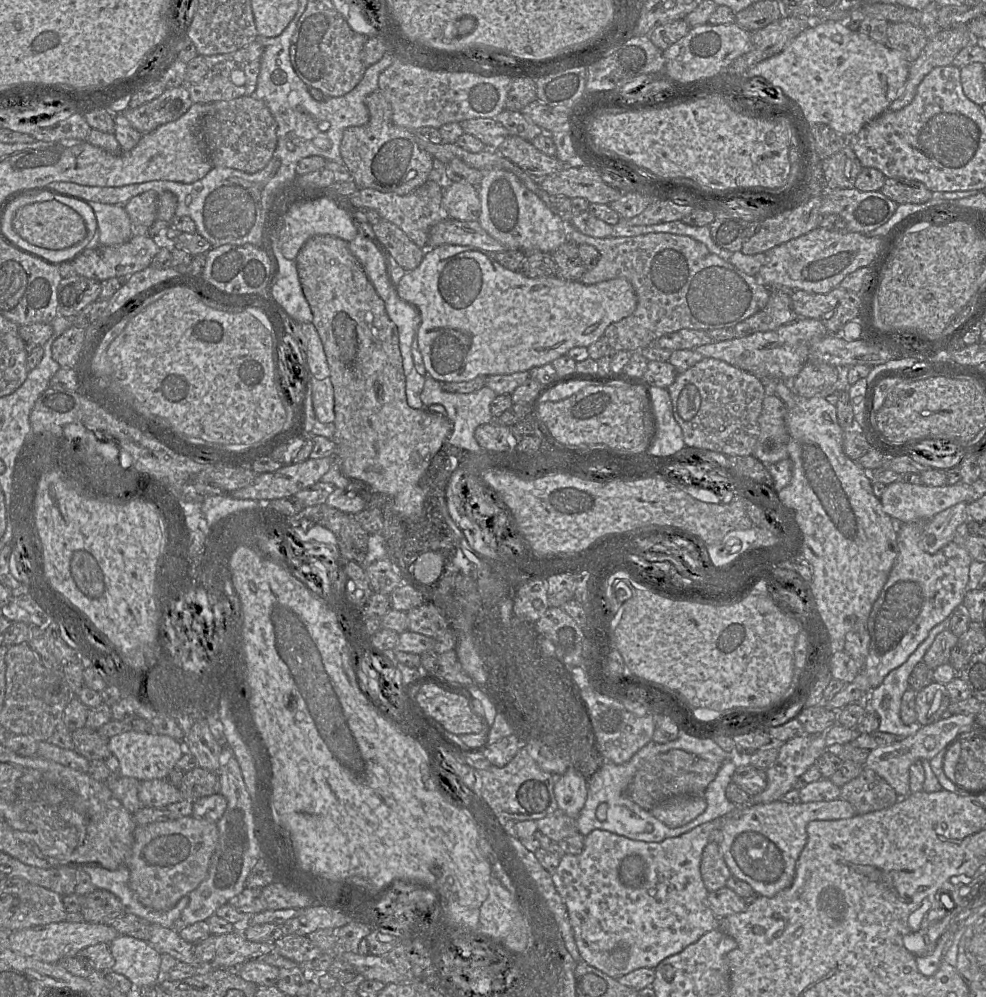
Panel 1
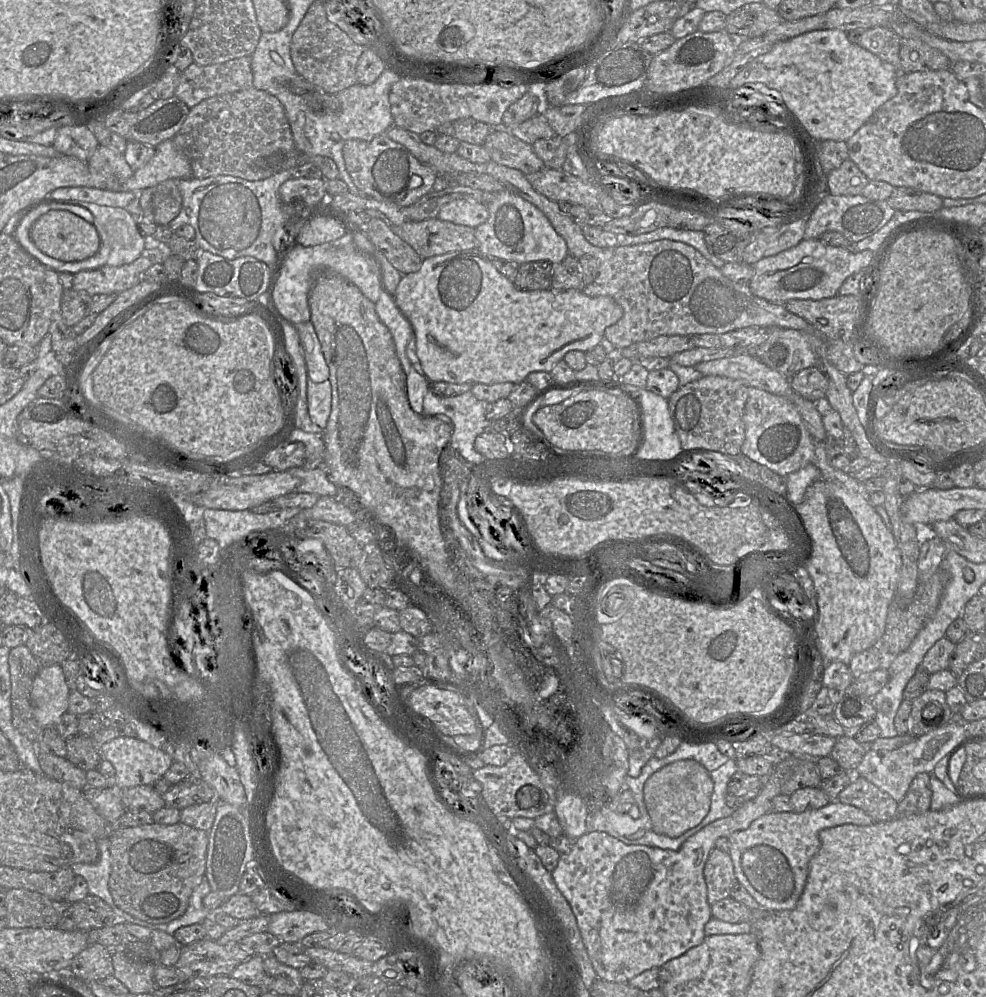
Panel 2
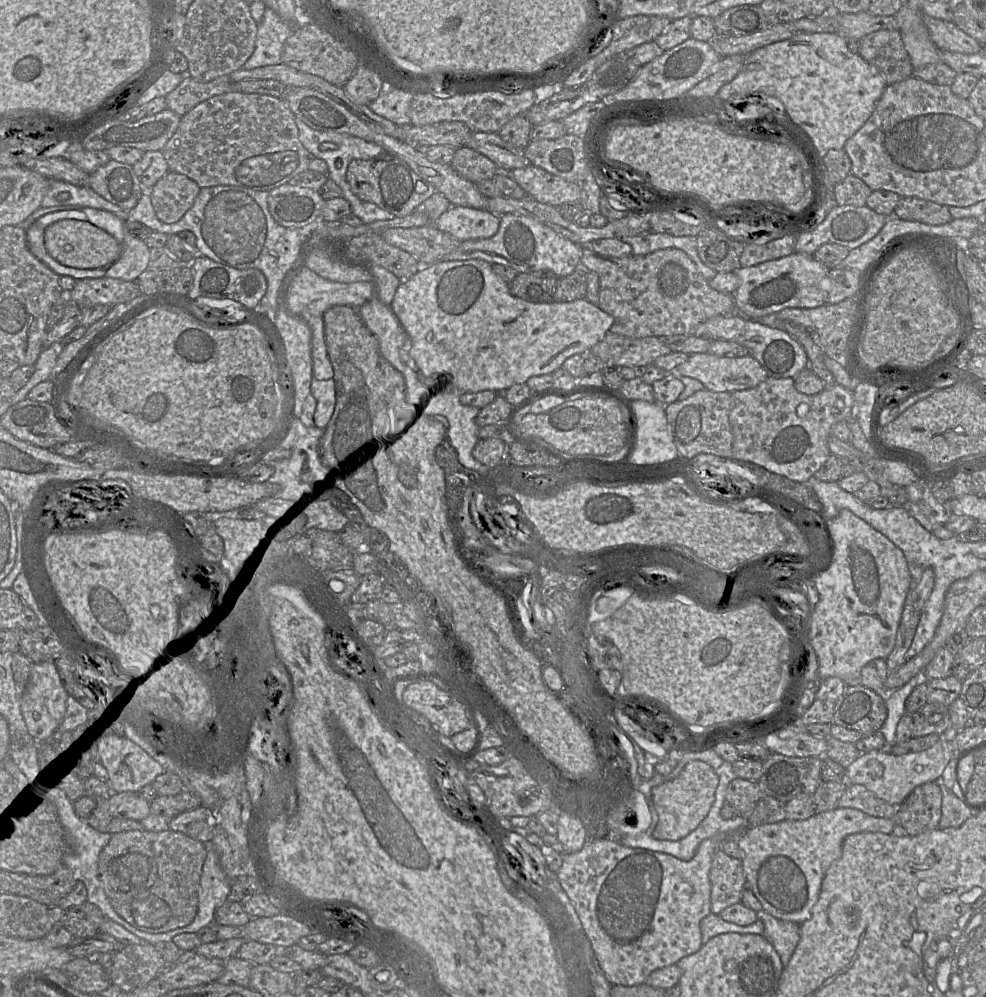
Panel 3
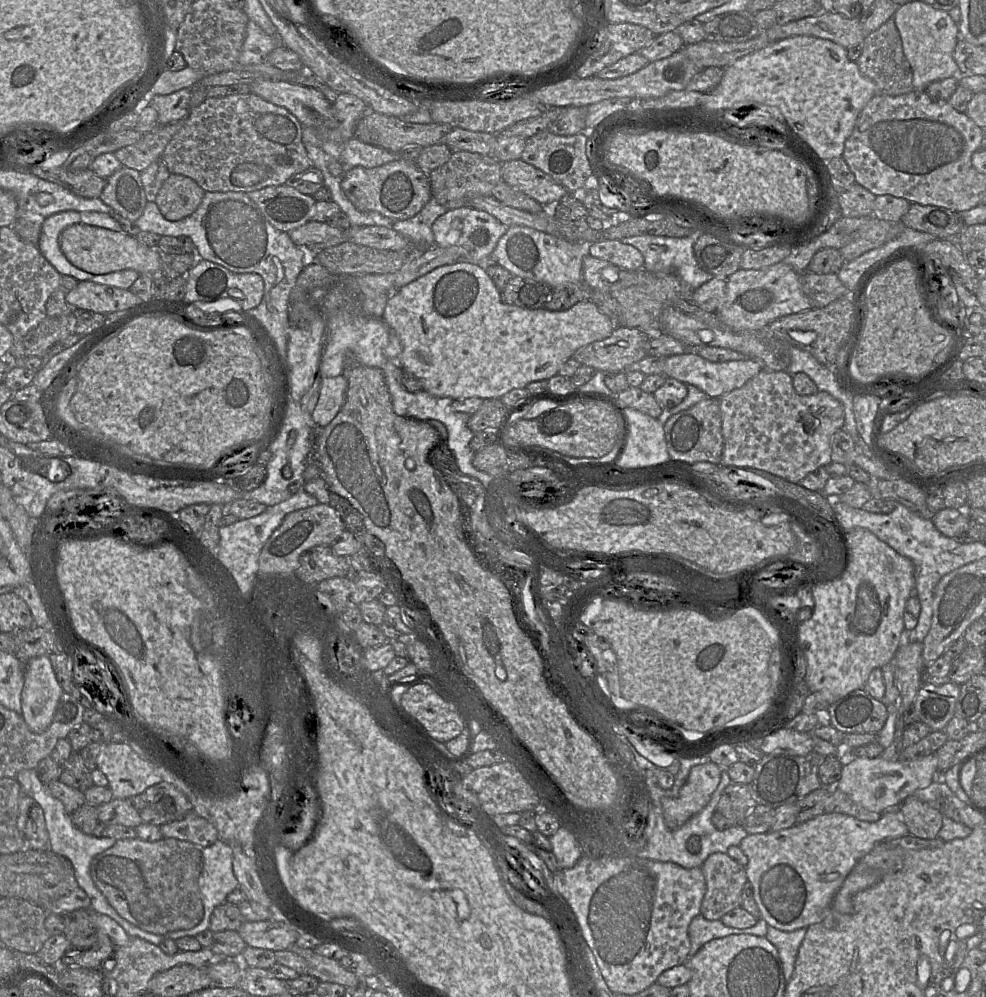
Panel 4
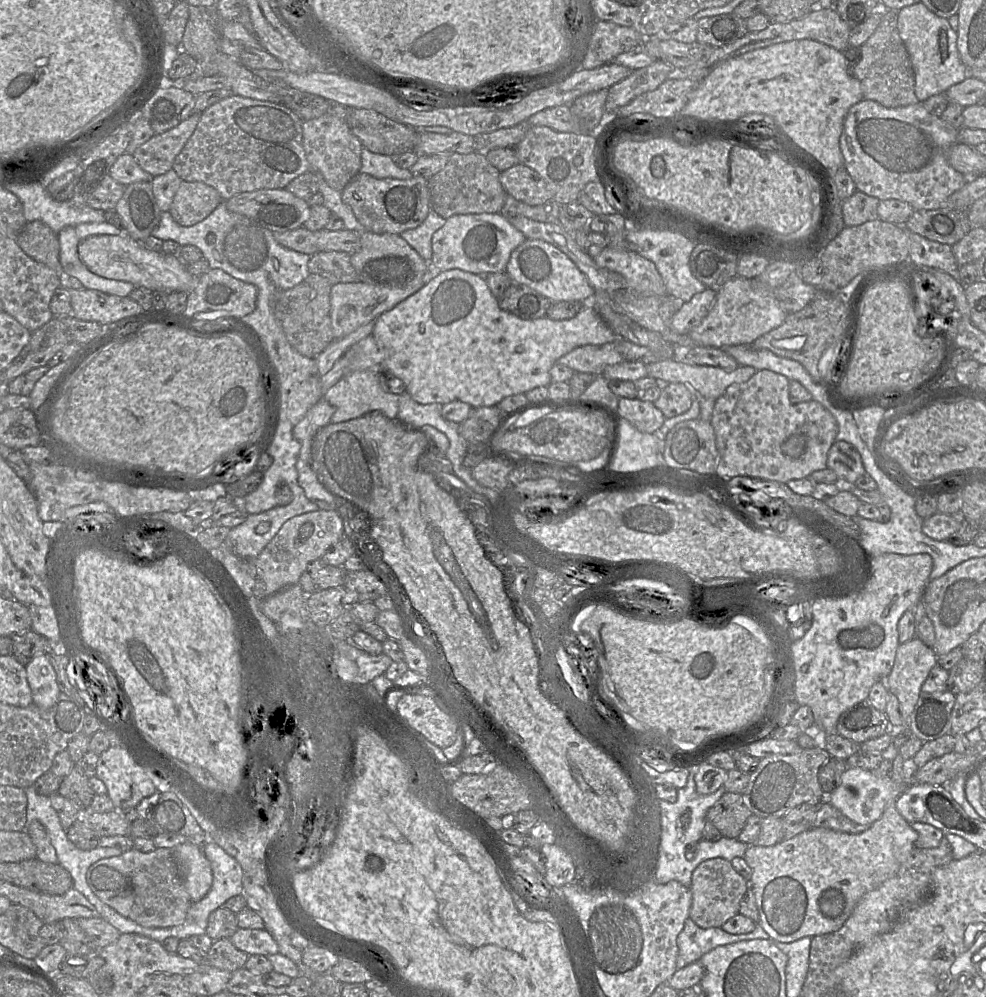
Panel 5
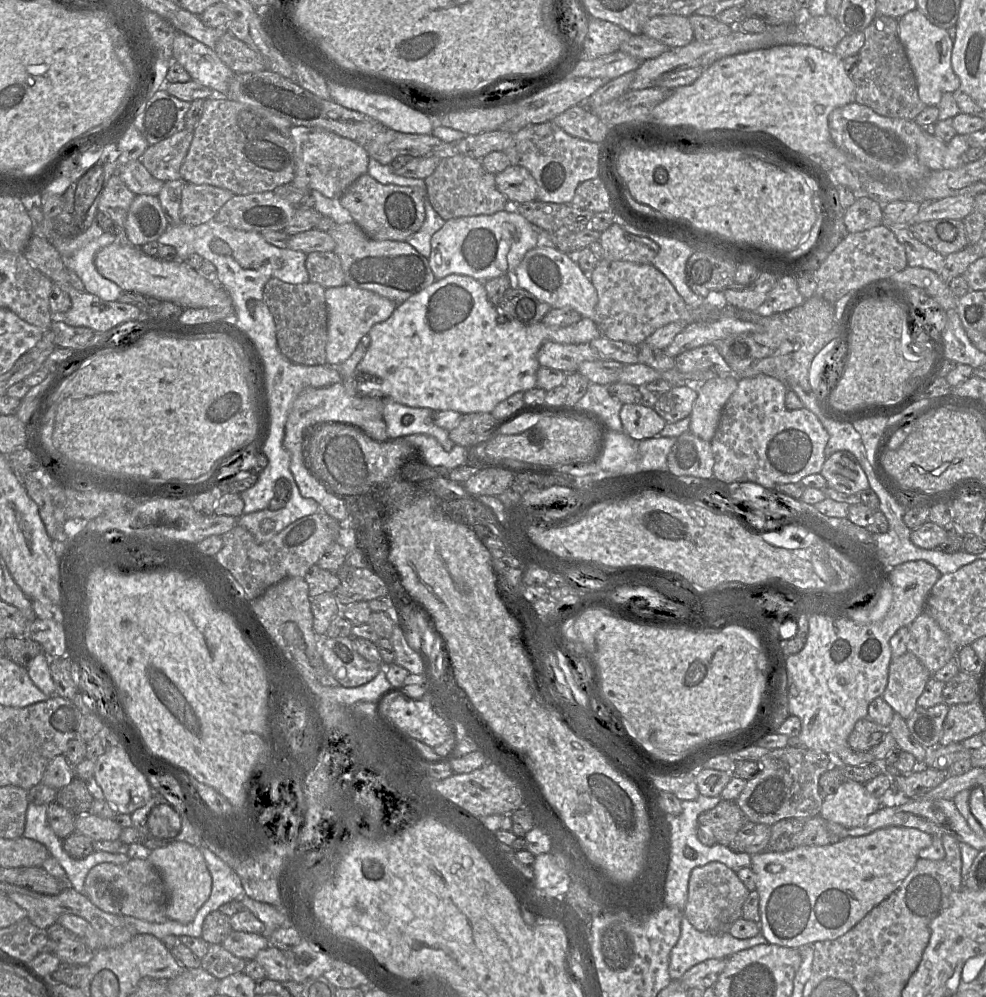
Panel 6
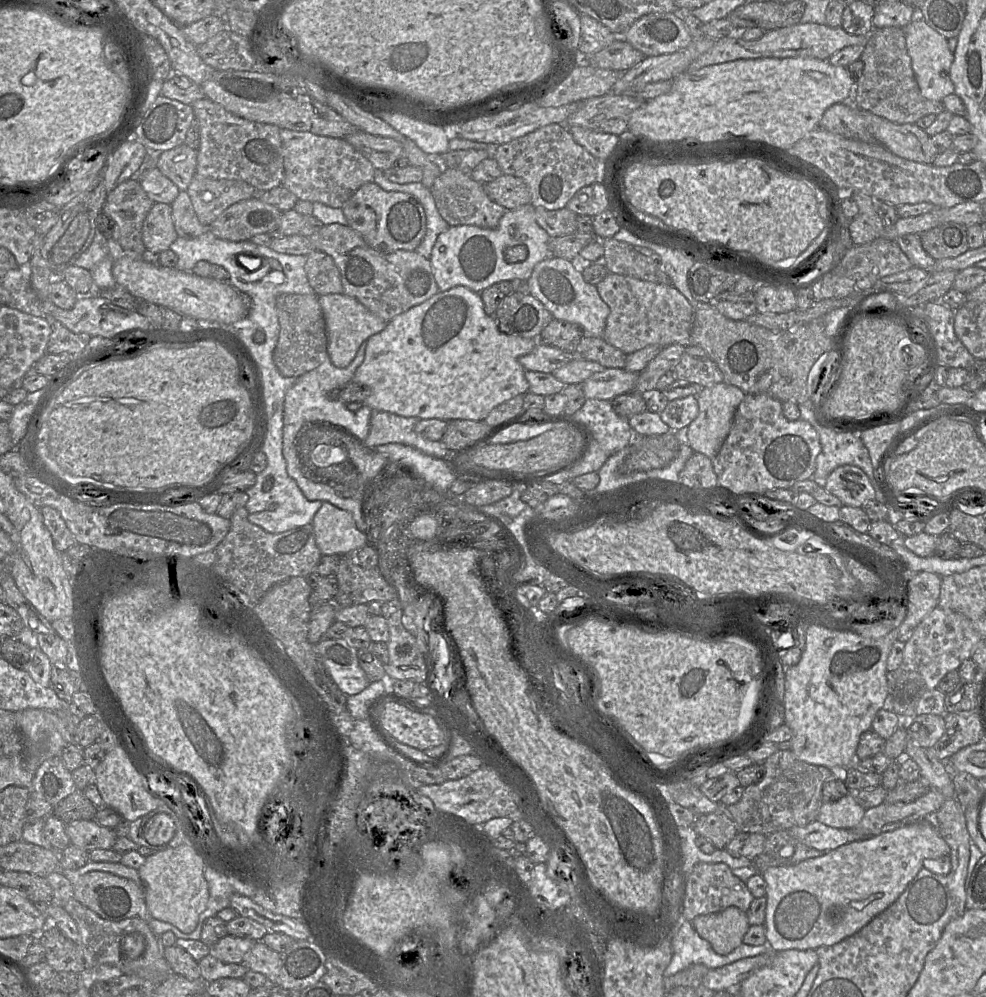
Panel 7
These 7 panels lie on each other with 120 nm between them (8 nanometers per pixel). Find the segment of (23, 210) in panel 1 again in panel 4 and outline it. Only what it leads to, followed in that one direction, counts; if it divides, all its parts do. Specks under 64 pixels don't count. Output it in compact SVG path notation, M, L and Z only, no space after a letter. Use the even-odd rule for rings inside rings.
M73 224L65 228L59 237L61 251L77 268L94 275L108 274L120 270L132 269L140 275L158 275L162 273L162 256L159 248L151 248L124 231L114 232L109 229L88 224Z

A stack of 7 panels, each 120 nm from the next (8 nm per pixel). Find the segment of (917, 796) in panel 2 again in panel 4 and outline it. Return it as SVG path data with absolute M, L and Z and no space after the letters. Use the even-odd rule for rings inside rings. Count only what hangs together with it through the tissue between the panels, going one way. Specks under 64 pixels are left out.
M914 795L908 796L901 803L900 815L909 834L923 839L938 837L942 827L941 813Z

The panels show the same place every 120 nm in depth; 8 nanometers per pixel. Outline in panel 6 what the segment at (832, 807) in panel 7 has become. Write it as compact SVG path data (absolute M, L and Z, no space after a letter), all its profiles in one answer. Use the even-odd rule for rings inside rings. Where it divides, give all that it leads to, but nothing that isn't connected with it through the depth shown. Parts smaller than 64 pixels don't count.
M845 780L834 795L823 800L819 814L829 822L851 828L862 825L880 807L881 800L872 796L864 784Z

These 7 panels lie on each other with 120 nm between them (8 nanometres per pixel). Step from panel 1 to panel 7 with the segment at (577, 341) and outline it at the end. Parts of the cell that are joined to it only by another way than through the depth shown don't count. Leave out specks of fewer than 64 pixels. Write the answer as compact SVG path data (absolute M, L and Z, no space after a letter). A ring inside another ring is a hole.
M456 286L447 291L439 291L425 302L395 316L382 331L370 336L365 343L364 360L351 380L370 389L363 405L371 410L402 417L448 422L455 419L484 421L499 404L519 394L528 393L526 370L519 359L533 351L538 339L501 332L495 315L489 316L485 313L480 294L467 287Z

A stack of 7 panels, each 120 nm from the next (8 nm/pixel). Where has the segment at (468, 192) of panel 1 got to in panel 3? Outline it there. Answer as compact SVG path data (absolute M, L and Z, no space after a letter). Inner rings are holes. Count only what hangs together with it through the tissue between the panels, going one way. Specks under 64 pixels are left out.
M450 206L438 217L435 226L460 242L487 239L497 233L499 217L485 209Z

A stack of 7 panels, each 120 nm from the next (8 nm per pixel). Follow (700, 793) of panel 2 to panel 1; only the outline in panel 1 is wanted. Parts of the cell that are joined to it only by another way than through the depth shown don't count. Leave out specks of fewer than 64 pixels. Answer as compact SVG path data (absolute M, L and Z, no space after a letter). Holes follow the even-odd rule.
M671 797L654 806L650 813L666 826L676 828L694 820L706 807L704 797Z

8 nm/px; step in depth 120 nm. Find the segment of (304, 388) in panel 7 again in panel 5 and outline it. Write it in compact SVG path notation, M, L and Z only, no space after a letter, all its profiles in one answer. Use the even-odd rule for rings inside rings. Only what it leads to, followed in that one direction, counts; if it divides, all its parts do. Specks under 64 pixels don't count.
M321 398L312 406L299 423L293 428L293 436L301 444L301 450L311 449L312 441L317 432L330 423L335 408Z

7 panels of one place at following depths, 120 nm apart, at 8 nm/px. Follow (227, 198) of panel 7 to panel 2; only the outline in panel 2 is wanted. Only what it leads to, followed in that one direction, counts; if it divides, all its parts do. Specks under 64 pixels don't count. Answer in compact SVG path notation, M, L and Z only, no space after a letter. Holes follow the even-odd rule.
M168 179L155 187L153 195L153 220L158 226L168 226L180 213L182 196L178 189L179 179Z

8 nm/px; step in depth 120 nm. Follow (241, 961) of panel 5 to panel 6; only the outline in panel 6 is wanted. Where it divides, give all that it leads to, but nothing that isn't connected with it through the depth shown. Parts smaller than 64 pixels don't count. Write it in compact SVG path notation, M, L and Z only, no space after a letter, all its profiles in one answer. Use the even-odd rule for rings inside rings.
M210 944L206 955L201 959L201 967L218 980L242 973L246 963L246 960L234 956L221 944Z

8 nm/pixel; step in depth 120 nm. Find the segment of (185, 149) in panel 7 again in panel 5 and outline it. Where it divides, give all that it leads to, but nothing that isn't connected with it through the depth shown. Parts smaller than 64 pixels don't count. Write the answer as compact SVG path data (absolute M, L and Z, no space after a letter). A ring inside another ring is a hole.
M192 113L177 126L153 135L140 145L132 154L139 166L152 176L165 174L172 169L176 156L193 134L200 116L201 113Z

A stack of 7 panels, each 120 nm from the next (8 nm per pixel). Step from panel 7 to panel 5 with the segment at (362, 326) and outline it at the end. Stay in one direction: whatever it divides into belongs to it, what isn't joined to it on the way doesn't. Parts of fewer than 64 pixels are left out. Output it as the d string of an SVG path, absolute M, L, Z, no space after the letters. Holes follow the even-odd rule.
M428 263L428 270L422 280L412 281L405 288L379 287L361 281L333 285L330 290L330 318L333 341L349 335L370 321L375 321L379 315L392 309L399 302L422 288L435 275L437 273L430 268L430 264Z

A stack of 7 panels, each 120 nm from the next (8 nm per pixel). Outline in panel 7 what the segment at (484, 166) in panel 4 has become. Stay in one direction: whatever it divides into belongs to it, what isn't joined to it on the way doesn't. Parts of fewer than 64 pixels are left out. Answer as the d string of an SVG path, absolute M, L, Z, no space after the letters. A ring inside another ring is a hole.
M444 169L430 188L436 207L450 226L473 225L494 229L499 225L506 209L492 201L485 192L484 184L473 180L470 173L457 169Z

